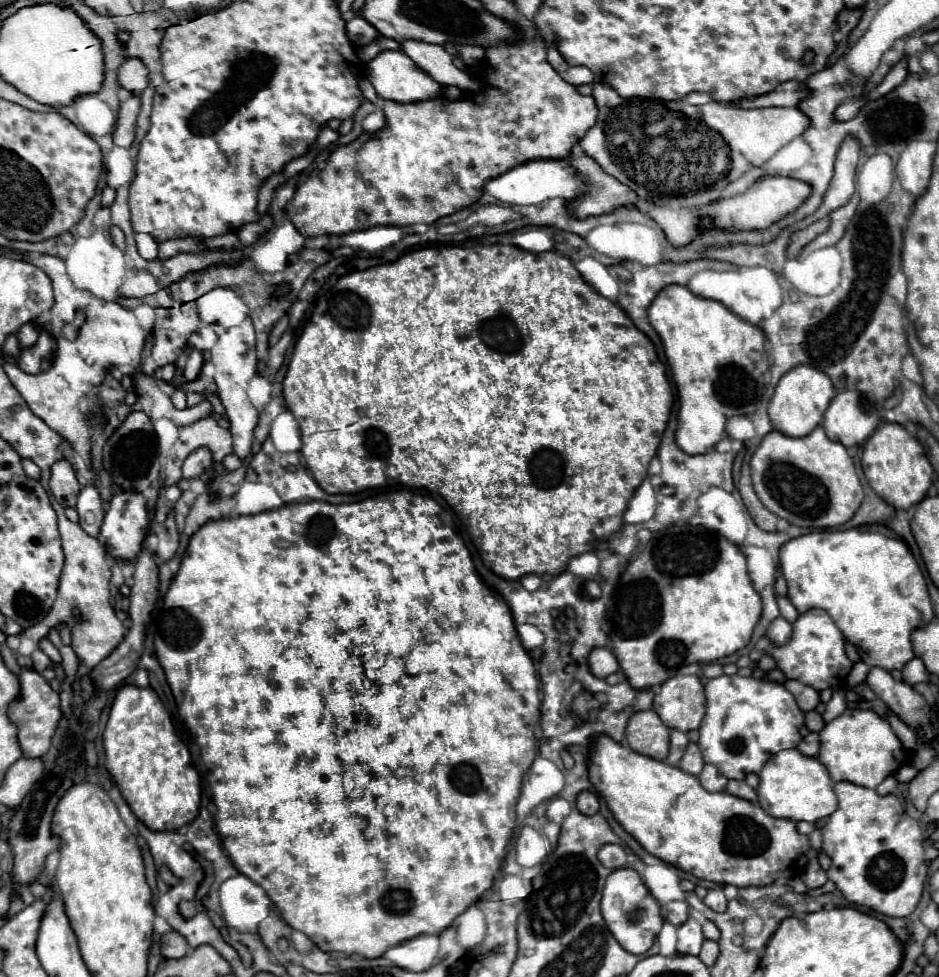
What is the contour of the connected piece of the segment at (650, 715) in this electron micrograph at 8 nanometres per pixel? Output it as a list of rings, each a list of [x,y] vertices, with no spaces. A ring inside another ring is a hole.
[[[653,710],[635,712],[629,718],[625,740],[631,750],[655,758],[665,760],[669,752],[669,728],[661,722],[661,718]]]

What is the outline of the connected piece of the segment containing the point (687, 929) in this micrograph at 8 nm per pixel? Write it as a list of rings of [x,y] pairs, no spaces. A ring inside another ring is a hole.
[[[689,918],[685,924],[677,928],[677,952],[679,954],[699,954],[703,944],[703,932],[701,926]]]

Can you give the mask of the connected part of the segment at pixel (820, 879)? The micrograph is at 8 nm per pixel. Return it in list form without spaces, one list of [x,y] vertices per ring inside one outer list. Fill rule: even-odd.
[[[811,850],[811,857],[809,858],[809,864],[805,868],[805,884],[807,888],[821,888],[825,882],[827,882],[827,874],[825,870],[819,866],[818,851]]]

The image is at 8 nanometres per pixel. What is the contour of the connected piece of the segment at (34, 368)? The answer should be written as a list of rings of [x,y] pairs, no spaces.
[[[25,348],[19,356],[19,368],[27,374],[39,374],[39,358],[37,358],[37,348]]]

